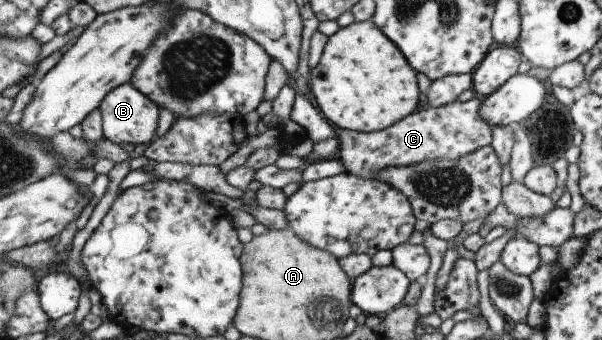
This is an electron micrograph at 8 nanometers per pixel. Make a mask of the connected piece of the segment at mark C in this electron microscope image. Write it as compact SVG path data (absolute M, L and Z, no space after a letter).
M473 97L467 102L452 102L445 106L426 106L405 117L398 124L377 132L359 132L336 128L339 140L338 157L347 173L363 178L378 178L379 171L394 166L409 166L426 160L457 160L480 149L492 146L493 129L479 114L482 101Z

